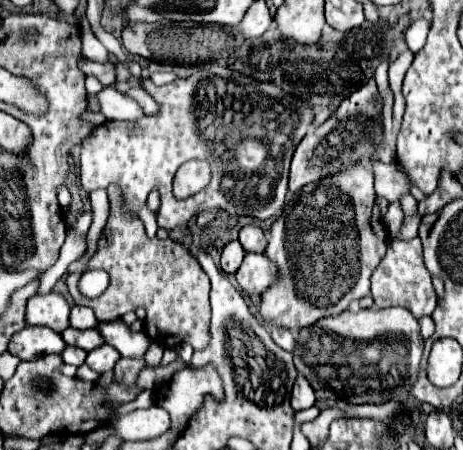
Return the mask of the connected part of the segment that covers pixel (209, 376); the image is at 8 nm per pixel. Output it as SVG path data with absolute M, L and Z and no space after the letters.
M186 366L182 372L174 374L174 380L170 384L164 384L156 392L156 404L170 412L172 428L186 428L190 416L202 404L206 394L222 400L222 380L218 372L210 366Z

